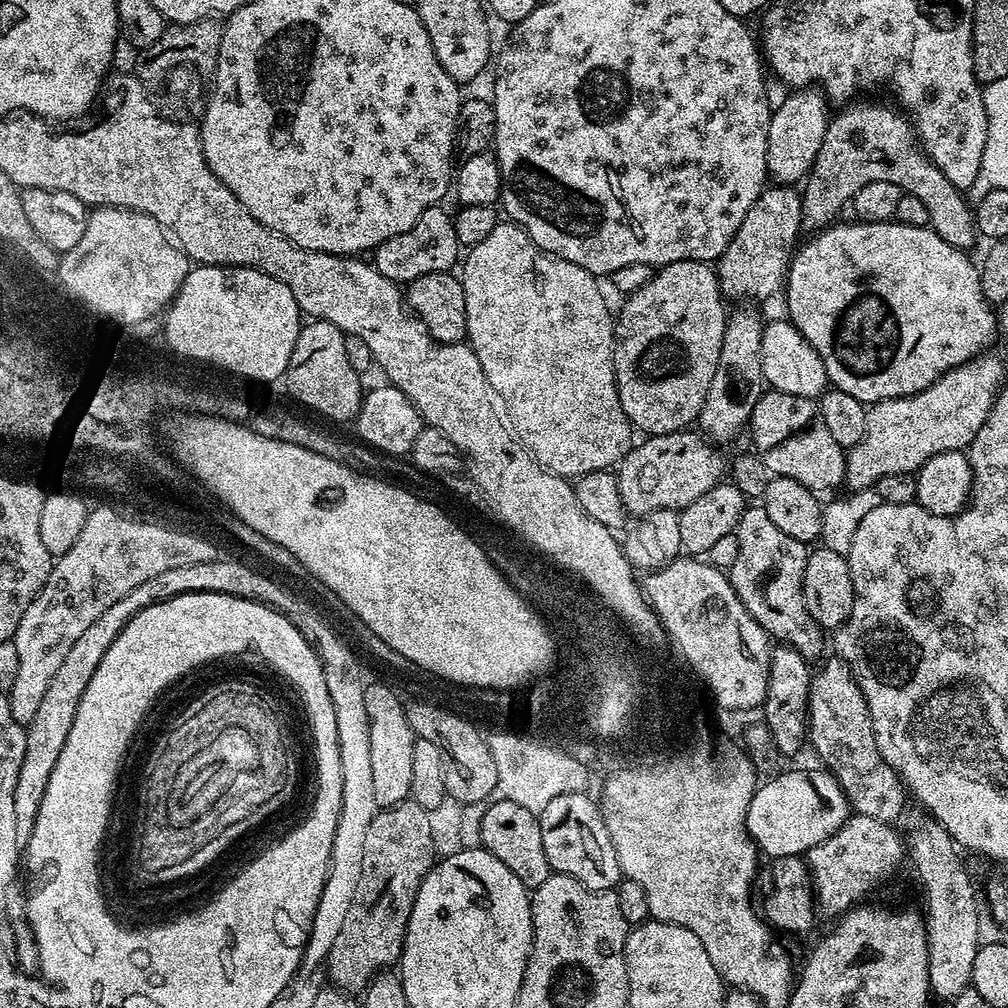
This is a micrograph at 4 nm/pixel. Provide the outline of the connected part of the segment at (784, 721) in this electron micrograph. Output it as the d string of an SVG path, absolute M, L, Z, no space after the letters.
M776 646L772 648L770 658L770 674L768 675L768 689L762 705L763 723L773 734L781 757L796 756L803 750L804 744L809 743L808 735L808 703L814 672L809 661L796 648Z

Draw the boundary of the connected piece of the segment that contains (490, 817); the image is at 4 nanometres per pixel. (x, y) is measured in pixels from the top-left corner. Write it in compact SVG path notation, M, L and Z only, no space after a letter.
M496 798L484 808L480 819L479 847L494 854L494 858L498 858L498 862L502 862L502 866L506 866L506 870L510 870L510 874L514 874L514 878L518 878L526 889L535 890L546 882L548 876L553 875L550 862L546 862L537 813L526 810L526 806L518 806L518 802Z

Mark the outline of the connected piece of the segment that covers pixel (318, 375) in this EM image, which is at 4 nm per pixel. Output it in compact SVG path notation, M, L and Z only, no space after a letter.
M314 318L301 327L284 375L285 382L296 401L336 422L351 423L360 412L362 378L346 355L345 333L333 323Z

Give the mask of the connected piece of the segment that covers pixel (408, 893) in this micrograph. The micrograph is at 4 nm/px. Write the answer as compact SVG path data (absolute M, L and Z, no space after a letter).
M409 798L393 808L379 809L374 822L366 826L362 878L358 878L350 914L346 914L346 922L342 922L342 931L334 938L326 961L326 976L328 972L335 987L363 993L379 972L391 969L399 961L414 898L438 859L432 819L433 813Z

